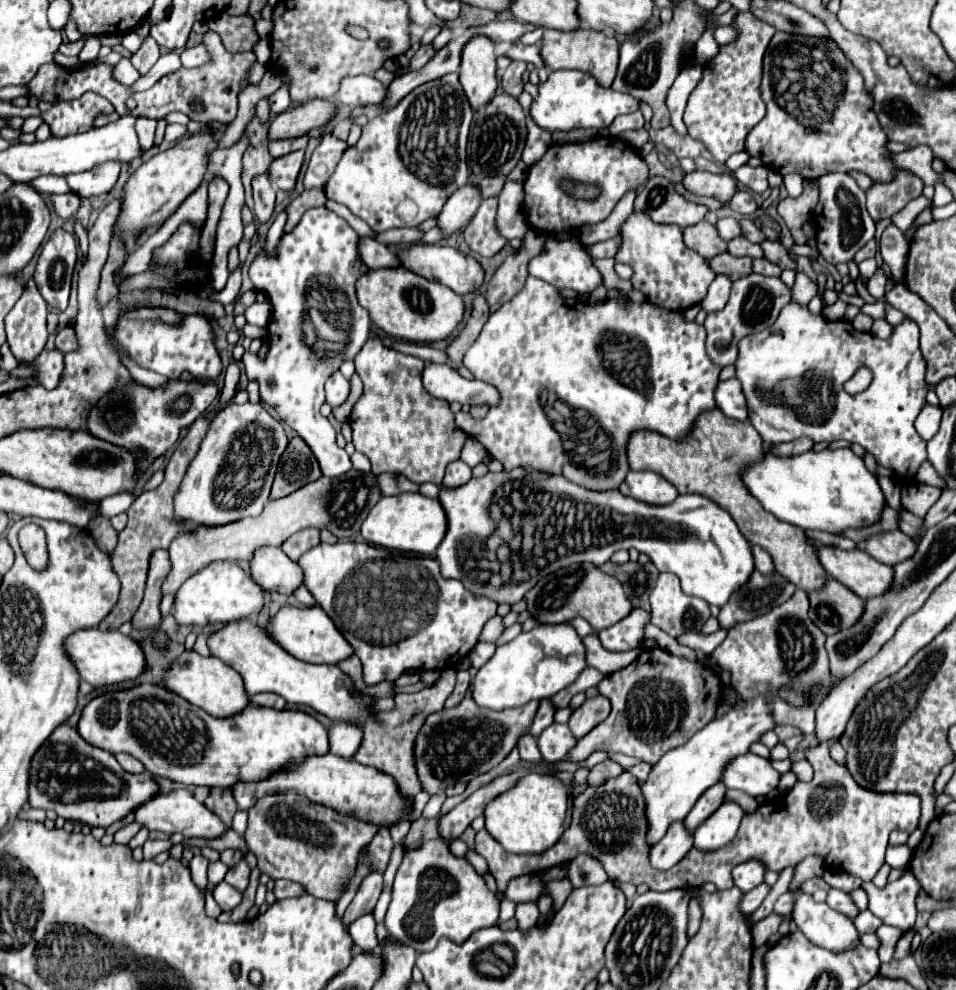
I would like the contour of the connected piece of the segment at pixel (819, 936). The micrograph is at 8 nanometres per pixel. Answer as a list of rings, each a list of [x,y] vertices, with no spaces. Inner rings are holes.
[[[801,889],[795,891],[791,919],[811,943],[835,953],[847,951],[859,941],[859,931],[847,915],[831,909],[827,903],[813,901]]]

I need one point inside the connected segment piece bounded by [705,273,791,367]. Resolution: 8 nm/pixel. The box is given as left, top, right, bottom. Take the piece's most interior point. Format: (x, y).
(755, 302)

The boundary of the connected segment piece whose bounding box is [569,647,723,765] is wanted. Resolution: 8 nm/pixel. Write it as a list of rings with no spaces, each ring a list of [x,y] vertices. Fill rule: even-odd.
[[[661,647],[641,651],[635,661],[615,671],[615,675],[607,675],[597,687],[599,695],[607,697],[613,709],[605,721],[601,721],[593,731],[589,731],[583,739],[577,741],[577,745],[569,753],[569,761],[583,761],[593,751],[619,751],[655,765],[667,751],[685,745],[689,737],[693,737],[699,729],[703,729],[709,721],[713,721],[719,705],[723,703],[721,679],[711,667],[699,661],[689,661],[685,657],[673,655]]]

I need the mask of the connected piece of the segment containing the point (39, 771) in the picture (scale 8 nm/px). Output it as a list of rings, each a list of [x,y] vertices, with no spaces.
[[[59,725],[31,759],[29,805],[53,809],[65,821],[81,821],[91,827],[109,827],[139,809],[151,795],[159,793],[159,783],[147,773],[131,775],[123,771],[115,755],[83,741],[77,729]]]

